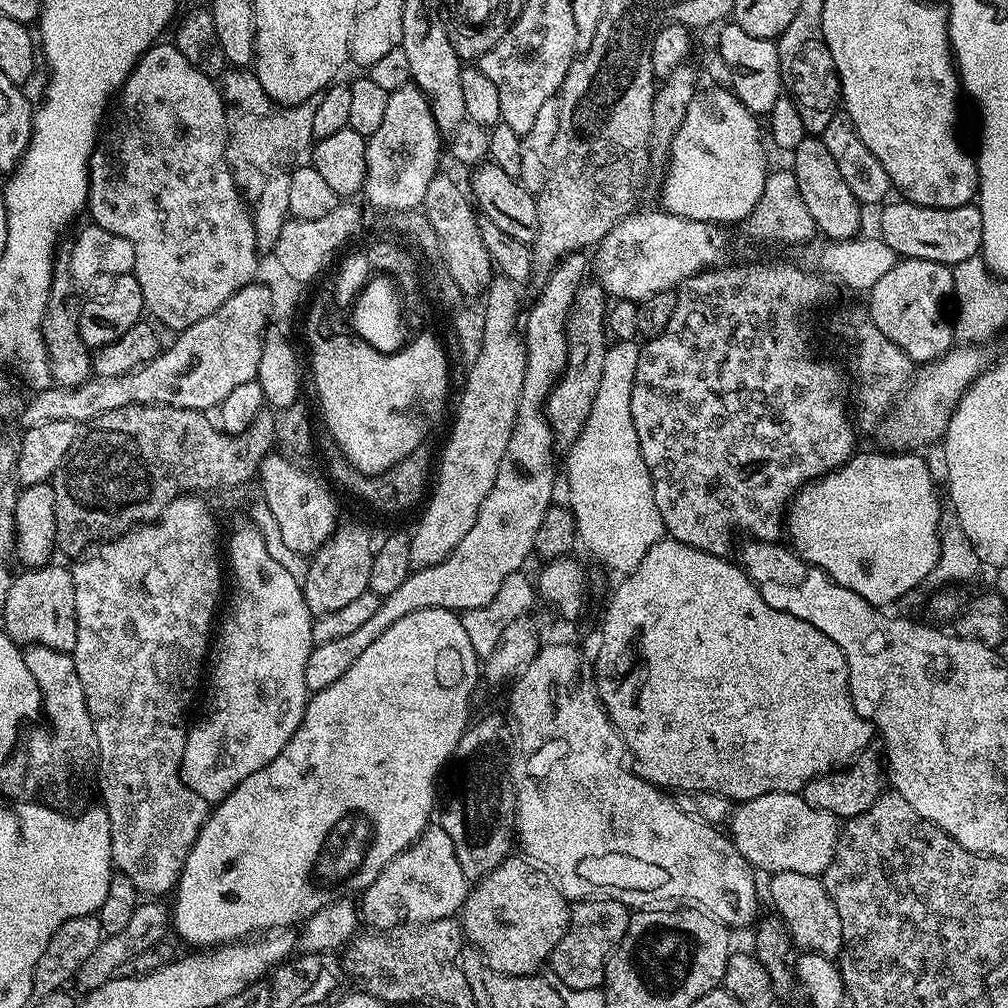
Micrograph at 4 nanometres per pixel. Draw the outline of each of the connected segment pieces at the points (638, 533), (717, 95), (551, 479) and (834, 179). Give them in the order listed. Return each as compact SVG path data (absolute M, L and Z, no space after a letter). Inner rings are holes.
M633 340L609 343L602 380L582 430L571 441L568 452L568 502L576 519L576 535L598 559L619 574L635 570L646 558L646 550L665 539L662 514L654 502L652 472L638 446L638 430L630 418L634 374L641 345Z
M708 86L708 89L697 91L696 96L686 106L686 116L682 126L672 139L668 151L666 169L668 178L662 188L660 198L663 211L690 218L694 222L706 222L717 226L732 224L735 220L747 221L748 216L762 198L762 190L766 186L766 178L770 171L768 160L764 157L764 144L760 141L762 124L757 113L749 110L736 93L728 86Z
M579 250L563 256L555 268L547 273L545 280L548 281L537 294L532 309L529 312L527 309L522 335L524 344L528 347L528 357L518 414L510 442L506 446L506 454L502 454L494 486L490 486L490 494L486 494L482 502L478 518L474 518L474 526L470 526L466 538L458 542L458 546L445 560L434 566L409 572L406 582L402 582L402 586L398 586L394 594L383 597L377 612L364 625L358 626L358 630L313 647L310 658L306 658L306 686L309 693L321 692L326 690L326 686L338 682L338 678L342 678L342 674L346 674L346 670L354 666L358 654L362 654L366 646L372 645L380 635L386 634L386 630L390 630L390 626L394 626L398 618L406 618L406 614L414 614L414 610L445 608L461 614L476 607L486 607L498 595L502 582L510 574L521 571L528 556L533 555L534 533L542 523L546 510L554 503L552 487L557 477L557 473L552 472L554 433L548 425L546 405L556 379L566 364L568 315L574 306L578 290L586 283L587 276L584 275L587 272L589 275L590 272L589 257L587 260L584 255Z
M809 134L794 150L796 156L790 163L790 170L798 182L798 190L802 194L802 202L806 202L806 210L810 210L810 218L814 218L817 229L829 240L851 240L860 228L860 212L862 205L850 194L850 186L842 179L842 173L834 162L830 150L826 150L823 139L819 135Z

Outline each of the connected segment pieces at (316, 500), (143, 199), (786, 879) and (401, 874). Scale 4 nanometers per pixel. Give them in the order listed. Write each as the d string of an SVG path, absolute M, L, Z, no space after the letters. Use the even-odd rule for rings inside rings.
M269 454L260 463L258 481L262 503L274 514L274 522L278 522L278 531L282 533L282 542L290 546L300 556L308 558L317 552L328 539L336 533L336 500L328 493L324 484L319 484L304 468L295 464L295 459L287 455Z
M157 42L146 50L146 54L134 66L134 70L126 78L124 87L118 93L116 117L112 125L99 137L98 143L92 149L92 158L88 161L88 202L87 215L91 223L102 226L102 230L110 230L110 234L118 234L118 238L126 238L134 246L134 266L131 275L138 278L138 286L142 286L142 298L145 309L152 312L153 321L161 320L173 333L179 334L184 328L194 326L196 322L213 314L236 291L248 287L257 279L256 271L260 268L260 256L256 246L256 231L252 225L251 211L246 207L245 197L237 188L233 169L228 159L228 126L225 99L218 87L217 81L211 76L202 74L194 62L186 59L186 54L176 48L175 43Z
M777 872L771 877L768 892L772 895L775 915L784 922L792 943L797 949L806 952L821 952L824 956L839 957L842 942L842 918L838 918L838 910L834 902L830 902L830 894L826 894L826 886L819 876L810 874L794 874L793 872Z
M432 822L409 848L388 862L378 878L364 890L360 898L360 916L364 924L378 932L395 929L392 927L401 921L421 924L451 919L463 909L469 891L470 882L462 874L450 834L446 834L439 823Z

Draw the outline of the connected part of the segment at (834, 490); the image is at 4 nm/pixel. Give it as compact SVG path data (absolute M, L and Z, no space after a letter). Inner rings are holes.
M879 450L880 452L857 451L844 465L832 472L825 472L823 476L807 483L790 501L790 507L786 512L786 532L792 535L792 544L796 552L805 560L805 565L815 566L823 570L832 580L837 580L846 590L854 590L854 594L862 594L866 602L877 606L889 606L895 600L903 598L907 592L912 591L930 576L936 568L940 557L940 530L942 527L942 515L940 516L940 496L936 493L936 484L932 481L932 472L928 469L926 461L912 450L893 452L891 450Z

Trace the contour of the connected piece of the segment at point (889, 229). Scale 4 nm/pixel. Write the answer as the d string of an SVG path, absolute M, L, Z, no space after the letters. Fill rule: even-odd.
M897 199L897 204L888 202L879 209L879 239L894 250L897 257L909 260L929 260L949 266L976 256L982 246L982 214L975 203L957 208L927 208Z

